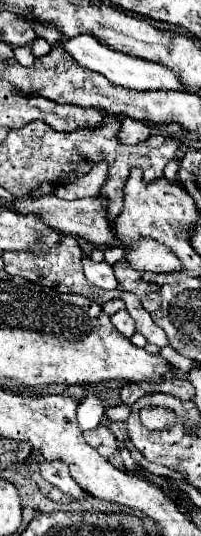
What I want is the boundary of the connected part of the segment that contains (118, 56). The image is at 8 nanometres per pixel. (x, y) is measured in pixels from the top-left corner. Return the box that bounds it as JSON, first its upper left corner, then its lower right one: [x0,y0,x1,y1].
[31,23,183,91]

